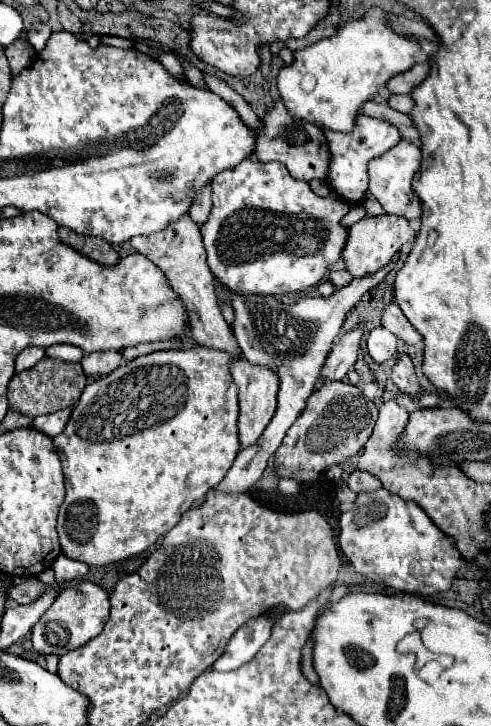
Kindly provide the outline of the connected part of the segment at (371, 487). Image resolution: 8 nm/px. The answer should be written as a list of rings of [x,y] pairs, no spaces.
[[[354,469],[348,477],[348,487],[354,491],[354,493],[362,493],[362,491],[376,491],[380,489],[380,481],[376,477],[372,477],[372,473],[366,473],[366,471],[360,471],[360,469]]]

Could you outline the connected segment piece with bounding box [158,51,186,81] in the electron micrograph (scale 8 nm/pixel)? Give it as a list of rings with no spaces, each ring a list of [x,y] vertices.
[[[158,51],[160,55],[160,61],[162,65],[168,69],[168,73],[172,73],[174,77],[180,77],[180,81],[186,81],[186,73],[184,73],[184,67],[180,63],[180,59],[172,53],[164,53],[164,51]]]

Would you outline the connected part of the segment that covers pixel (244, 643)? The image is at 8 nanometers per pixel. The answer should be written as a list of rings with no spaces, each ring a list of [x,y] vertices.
[[[262,615],[258,619],[250,619],[244,627],[240,627],[230,639],[224,655],[212,665],[214,671],[232,671],[244,663],[248,663],[260,647],[270,639],[270,621]]]

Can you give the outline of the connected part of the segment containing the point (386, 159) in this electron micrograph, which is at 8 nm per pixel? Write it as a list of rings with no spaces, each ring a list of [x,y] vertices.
[[[400,141],[400,145],[394,145],[380,157],[372,159],[368,163],[368,175],[370,175],[370,193],[378,199],[378,203],[384,207],[386,213],[394,213],[406,219],[416,219],[422,215],[422,205],[418,195],[412,189],[412,177],[420,171],[422,153],[416,145]]]

